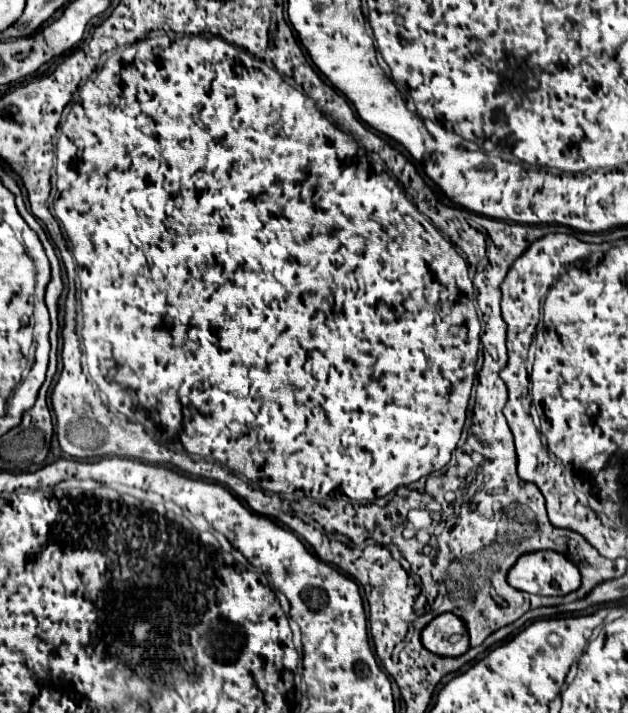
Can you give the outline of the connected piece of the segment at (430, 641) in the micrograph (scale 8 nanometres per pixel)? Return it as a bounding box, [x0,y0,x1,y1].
[421,614,469,656]

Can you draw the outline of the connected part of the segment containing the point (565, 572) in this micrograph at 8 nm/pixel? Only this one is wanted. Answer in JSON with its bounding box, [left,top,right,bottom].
[507,550,581,596]

